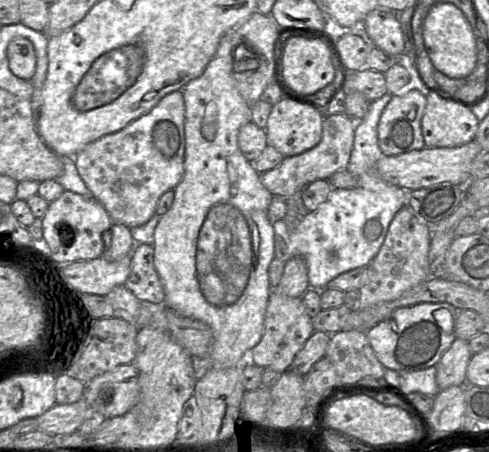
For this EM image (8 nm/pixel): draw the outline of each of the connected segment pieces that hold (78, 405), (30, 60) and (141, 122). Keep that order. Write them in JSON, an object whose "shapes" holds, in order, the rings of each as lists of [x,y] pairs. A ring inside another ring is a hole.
{"shapes":[[[[82,397],[72,404],[55,404],[37,417],[38,430],[48,435],[69,434],[77,431],[87,416],[88,405]]],[[[17,37],[10,41],[7,48],[9,68],[15,76],[32,80],[36,71],[36,54],[30,40]]],[[[182,91],[165,95],[148,113],[130,122],[121,130],[104,135],[88,143],[75,156],[79,175],[89,188],[92,197],[99,201],[114,223],[129,228],[141,226],[154,214],[160,196],[173,190],[184,175],[185,106]]]]}

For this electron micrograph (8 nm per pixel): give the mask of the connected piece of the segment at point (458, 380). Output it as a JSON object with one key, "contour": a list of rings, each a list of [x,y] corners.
{"contour":[[[456,338],[436,365],[439,391],[452,386],[469,385],[466,381],[468,363],[472,357],[469,343]]]}

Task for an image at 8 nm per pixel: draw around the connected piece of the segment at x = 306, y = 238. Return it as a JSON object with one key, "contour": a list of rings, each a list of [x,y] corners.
{"contour":[[[387,92],[381,98],[371,101],[365,117],[360,121],[356,121],[353,149],[346,170],[358,178],[358,187],[353,189],[332,189],[327,200],[315,211],[309,212],[307,216],[303,217],[300,224],[293,231],[287,228],[284,220],[273,223],[275,258],[286,263],[292,258],[302,257],[307,264],[310,288],[323,290],[330,281],[340,274],[367,266],[383,245],[393,218],[407,205],[409,192],[385,182],[375,170],[377,161],[383,156],[378,144],[378,122],[382,111],[391,98],[392,94]]]}

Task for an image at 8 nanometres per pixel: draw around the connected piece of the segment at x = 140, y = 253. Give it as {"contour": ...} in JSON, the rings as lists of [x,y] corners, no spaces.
{"contour":[[[135,244],[131,252],[130,274],[124,285],[140,301],[165,303],[165,293],[154,266],[151,244]]]}

